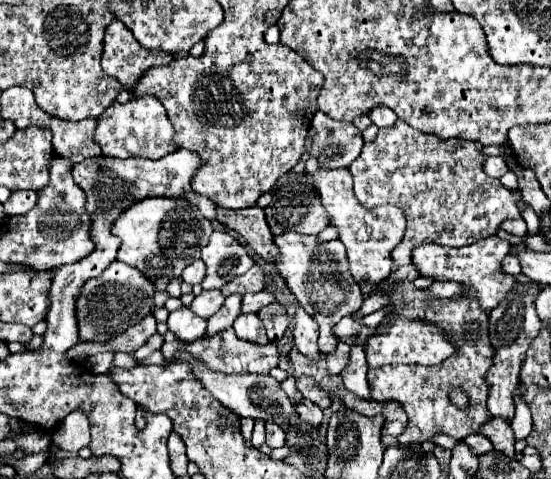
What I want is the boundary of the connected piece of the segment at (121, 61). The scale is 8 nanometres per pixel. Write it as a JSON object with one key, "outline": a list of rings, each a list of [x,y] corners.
{"outline":[[[112,21],[106,27],[102,69],[106,75],[118,79],[126,91],[132,91],[132,87],[150,67],[168,65],[172,59],[172,53],[152,53],[144,49],[134,39],[132,31],[120,21]]]}

